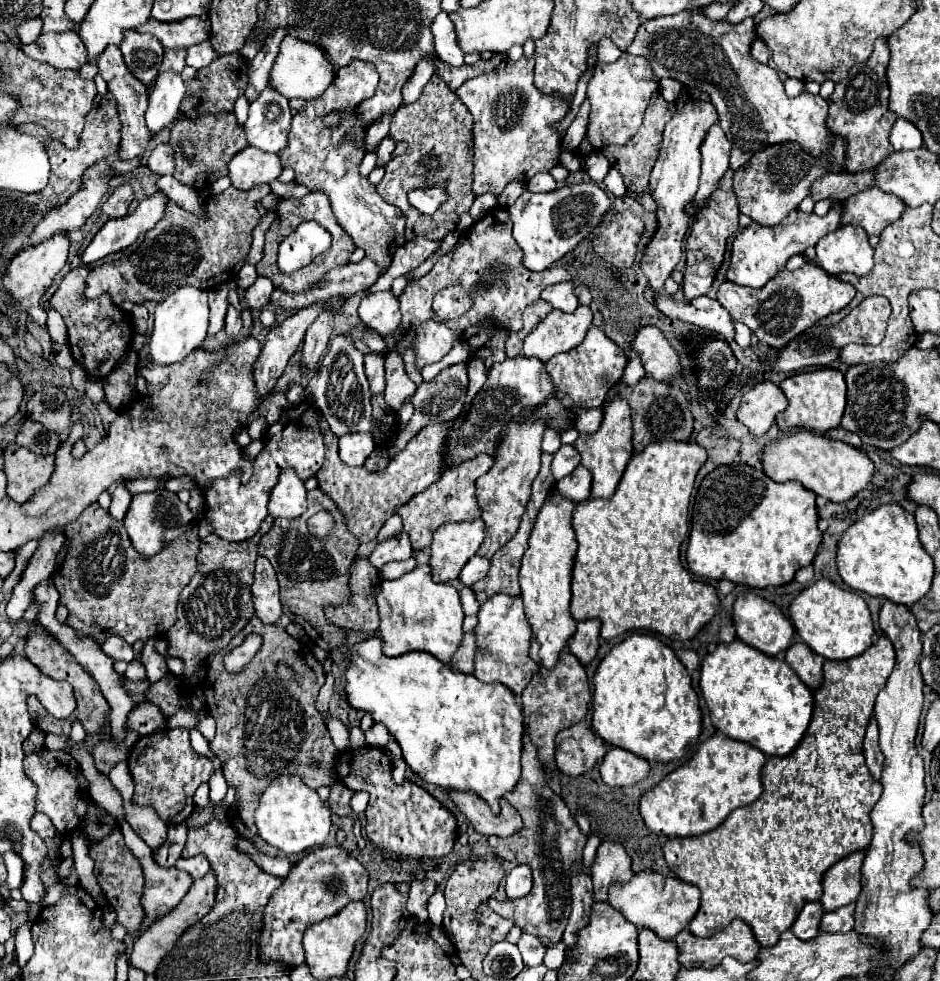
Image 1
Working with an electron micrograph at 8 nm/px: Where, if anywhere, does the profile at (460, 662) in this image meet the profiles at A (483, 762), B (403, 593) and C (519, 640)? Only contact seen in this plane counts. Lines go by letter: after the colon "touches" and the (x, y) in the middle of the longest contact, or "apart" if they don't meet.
A: touches (458, 670)
B: touches (456, 648)
C: touches (475, 651)

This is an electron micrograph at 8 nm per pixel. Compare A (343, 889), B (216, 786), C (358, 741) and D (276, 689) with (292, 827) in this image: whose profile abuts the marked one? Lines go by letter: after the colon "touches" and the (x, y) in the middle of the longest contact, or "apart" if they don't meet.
A: touches (312, 848)
B: apart
C: apart
D: touches (258, 803)

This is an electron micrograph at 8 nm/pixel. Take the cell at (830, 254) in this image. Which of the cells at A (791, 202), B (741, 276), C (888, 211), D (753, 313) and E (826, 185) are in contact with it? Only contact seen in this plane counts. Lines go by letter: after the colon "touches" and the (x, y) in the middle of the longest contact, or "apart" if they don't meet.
A: apart
B: touches (825, 234)
C: touches (857, 225)
D: touches (826, 271)
E: apart

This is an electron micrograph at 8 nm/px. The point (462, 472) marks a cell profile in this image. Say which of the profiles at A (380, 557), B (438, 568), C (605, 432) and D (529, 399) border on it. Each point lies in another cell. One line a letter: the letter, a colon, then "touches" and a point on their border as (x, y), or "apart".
A: touches (409, 538)
B: touches (451, 522)
C: apart
D: touches (467, 460)

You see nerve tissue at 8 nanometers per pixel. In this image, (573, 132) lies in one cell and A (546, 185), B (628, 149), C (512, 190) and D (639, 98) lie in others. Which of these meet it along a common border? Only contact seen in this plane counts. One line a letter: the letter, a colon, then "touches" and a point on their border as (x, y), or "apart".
A: apart
B: apart
C: apart
D: touches (588, 115)

